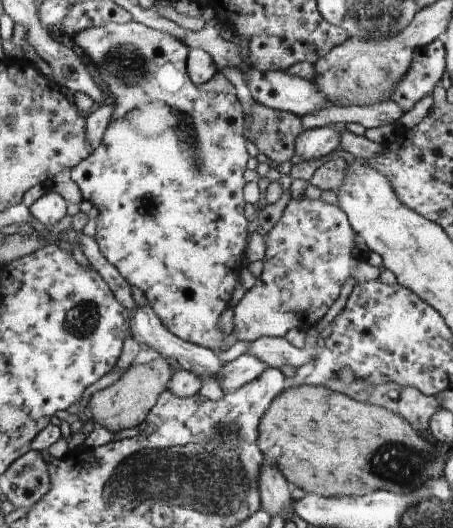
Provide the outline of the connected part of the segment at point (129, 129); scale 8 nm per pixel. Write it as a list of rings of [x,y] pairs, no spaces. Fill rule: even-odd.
[[[131,20],[126,24],[111,22],[106,26],[97,26],[83,30],[74,36],[74,42],[85,53],[89,63],[97,67],[100,77],[107,83],[108,93],[115,96],[115,113],[112,122],[108,125],[108,130],[103,135],[103,143],[92,150],[91,155],[72,169],[73,179],[81,189],[84,199],[94,204],[98,208],[96,221],[95,239],[99,242],[101,251],[105,257],[121,272],[127,281],[144,292],[148,303],[163,320],[171,333],[178,335],[185,341],[199,344],[211,348],[215,353],[226,350],[223,346],[223,335],[219,327],[219,317],[223,311],[228,309],[229,301],[233,299],[233,291],[239,285],[239,273],[245,267],[245,249],[249,243],[249,221],[245,217],[245,207],[247,207],[244,188],[245,171],[247,171],[247,161],[253,156],[254,150],[250,145],[248,137],[245,137],[245,116],[243,105],[239,97],[235,94],[205,92],[199,89],[196,83],[190,78],[188,72],[188,55],[190,47],[174,35],[163,33],[162,31]]]

